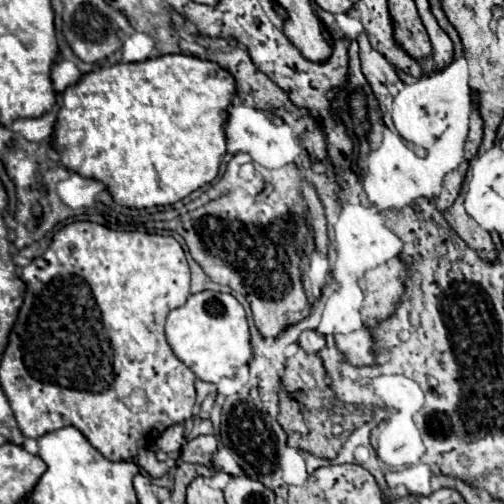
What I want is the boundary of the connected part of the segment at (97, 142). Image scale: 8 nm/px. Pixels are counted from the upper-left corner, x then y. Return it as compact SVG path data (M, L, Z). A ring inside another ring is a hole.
M167 54L145 62L119 62L99 68L63 92L53 148L61 154L65 168L103 182L121 206L169 206L215 180L221 158L227 152L227 108L235 92L235 78L227 68L187 54Z

